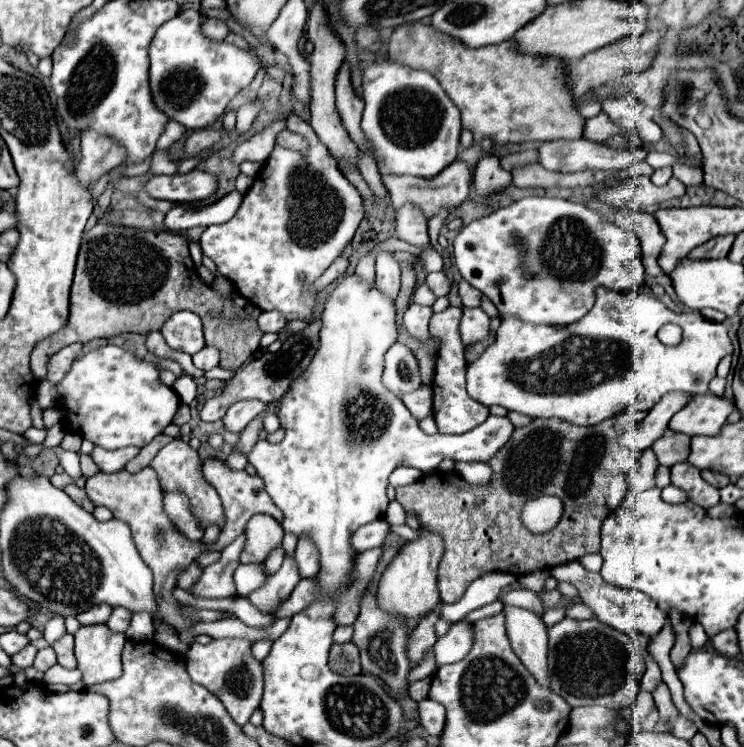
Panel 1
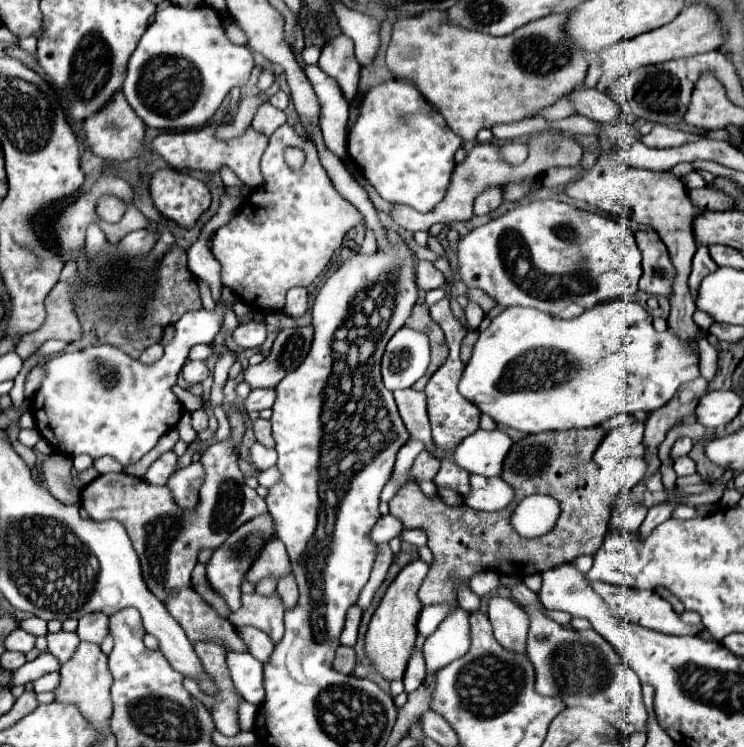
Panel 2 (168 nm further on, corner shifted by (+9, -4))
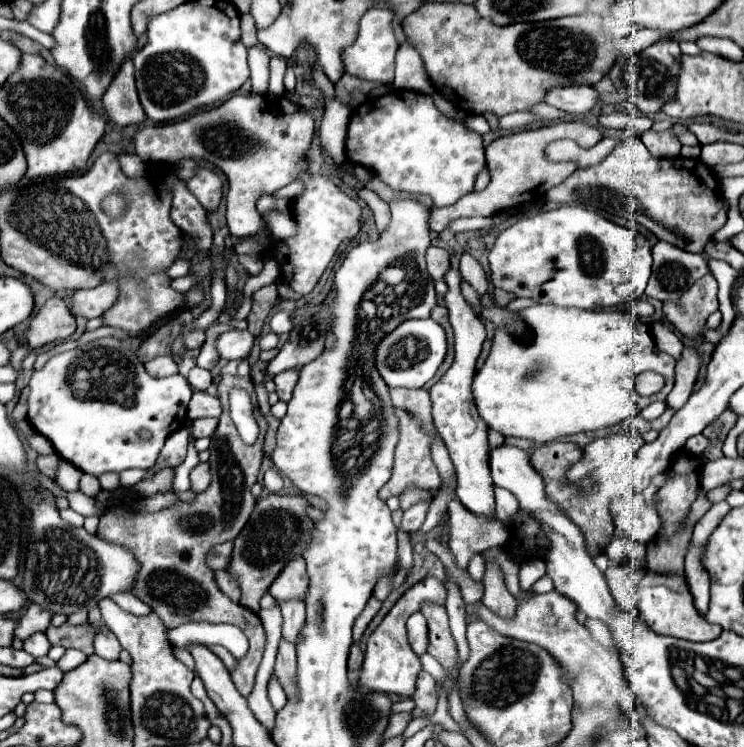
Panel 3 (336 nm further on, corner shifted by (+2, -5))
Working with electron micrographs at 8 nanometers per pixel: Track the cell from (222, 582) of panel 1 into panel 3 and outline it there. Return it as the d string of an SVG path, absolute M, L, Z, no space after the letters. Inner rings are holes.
M268 494L266 498L260 498L248 524L234 540L232 560L226 566L226 572L234 576L242 590L240 604L252 612L258 614L260 596L268 590L270 582L278 576L278 570L290 558L302 556L302 550L306 550L306 542L310 542L310 530L312 520L306 516L308 502L302 496L282 496L282 494Z

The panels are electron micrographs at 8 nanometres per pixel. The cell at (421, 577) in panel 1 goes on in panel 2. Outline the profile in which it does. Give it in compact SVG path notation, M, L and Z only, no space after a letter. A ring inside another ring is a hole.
M421 559L409 563L397 575L397 579L389 585L381 605L377 607L377 611L369 623L369 631L365 637L365 653L367 653L367 659L371 661L371 665L375 667L375 671L387 681L403 679L403 669L407 669L407 657L411 657L411 653L413 653L415 639L417 639L415 623L417 623L417 617L421 611L417 591L419 591L419 585L423 583L427 571L429 571L429 565Z

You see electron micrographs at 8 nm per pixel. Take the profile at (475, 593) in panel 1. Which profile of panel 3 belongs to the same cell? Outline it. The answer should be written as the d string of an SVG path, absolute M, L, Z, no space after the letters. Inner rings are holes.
M422 612L412 614L406 628L408 628L408 640L410 640L412 650L416 654L424 654L428 648L428 622L424 614Z

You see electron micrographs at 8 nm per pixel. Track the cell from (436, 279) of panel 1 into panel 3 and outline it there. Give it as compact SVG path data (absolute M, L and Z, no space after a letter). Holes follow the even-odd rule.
M430 246L426 252L426 262L428 262L428 274L432 276L432 280L444 280L448 268L450 268L450 256L444 248L436 248Z

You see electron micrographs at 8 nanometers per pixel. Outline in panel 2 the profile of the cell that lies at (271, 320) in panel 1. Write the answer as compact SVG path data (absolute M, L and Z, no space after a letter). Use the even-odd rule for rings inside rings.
M243 323L233 331L233 341L241 347L241 349L257 349L263 341L267 339L267 329L263 323Z

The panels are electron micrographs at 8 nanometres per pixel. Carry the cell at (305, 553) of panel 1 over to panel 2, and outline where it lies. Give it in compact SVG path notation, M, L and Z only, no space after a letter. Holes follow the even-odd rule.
M287 575L287 577L279 579L277 593L279 593L285 609L293 609L297 605L297 599L299 599L299 589L297 589L295 577L293 575Z

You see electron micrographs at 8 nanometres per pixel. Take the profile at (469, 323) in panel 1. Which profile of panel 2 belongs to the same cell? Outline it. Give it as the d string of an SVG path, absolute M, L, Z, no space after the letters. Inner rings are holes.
M469 301L469 305L465 307L465 317L467 317L469 329L477 329L479 323L481 323L481 319L485 317L485 313L483 313L483 309L475 301Z

